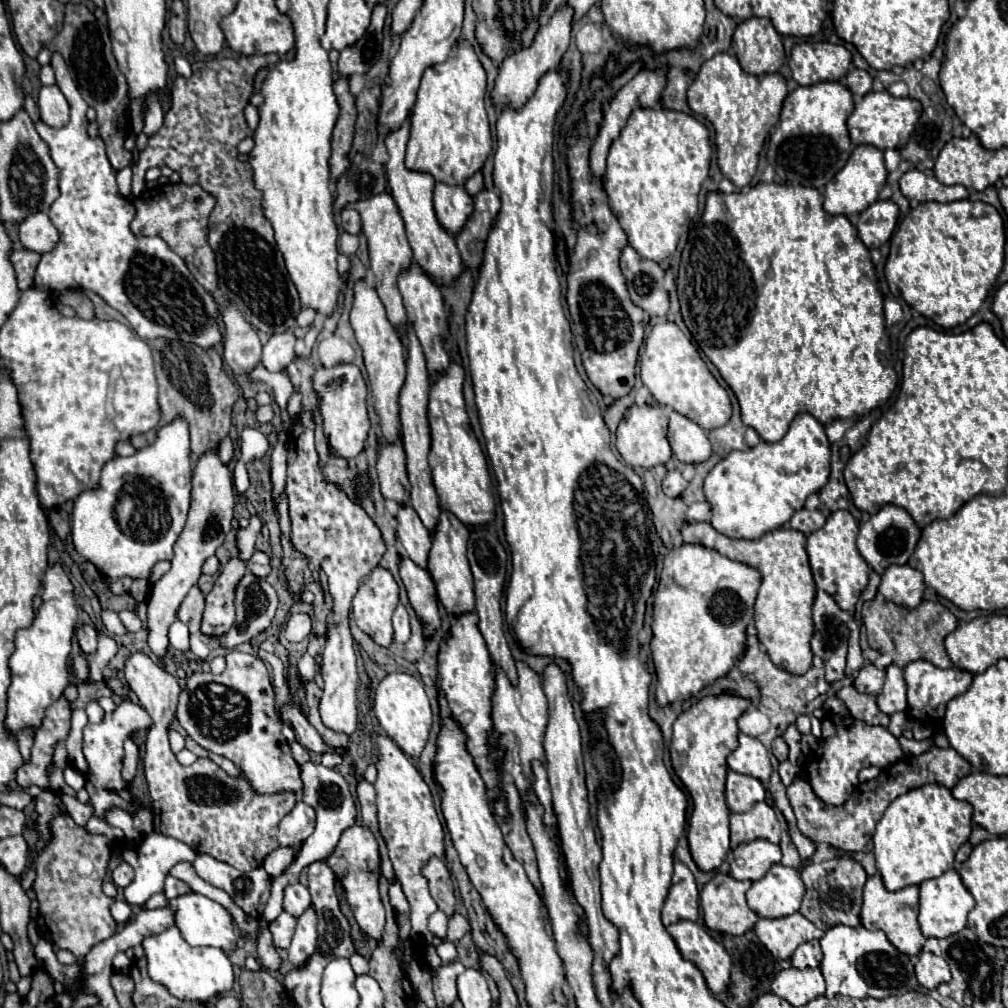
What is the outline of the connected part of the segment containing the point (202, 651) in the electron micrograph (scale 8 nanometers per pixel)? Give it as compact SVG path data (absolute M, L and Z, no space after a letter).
M192 634L192 636L190 636L190 650L194 652L196 658L206 660L208 654L210 654L210 644L208 644L200 634Z

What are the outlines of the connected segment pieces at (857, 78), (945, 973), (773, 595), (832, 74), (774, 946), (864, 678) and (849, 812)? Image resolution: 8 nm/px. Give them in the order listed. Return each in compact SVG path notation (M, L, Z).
M852 68L846 76L846 84L850 88L852 94L866 94L872 90L872 78L866 70L858 70L858 68Z
M922 952L918 956L916 962L916 978L920 982L920 986L924 986L926 990L934 990L938 984L942 982L950 982L950 970L944 958L930 954L930 952Z
M708 522L686 524L682 528L682 536L684 542L714 548L722 556L752 566L760 572L762 584L754 604L754 624L758 630L758 640L766 648L766 654L770 656L774 666L786 672L794 672L794 676L806 674L812 668L810 638L812 602L816 594L816 586L806 556L806 536L792 528L778 528L764 534L760 540L732 540L716 532Z
M802 42L792 48L788 66L800 86L810 86L822 80L840 80L846 76L850 62L850 52L840 44Z
M800 912L782 916L782 918L774 918L774 920L760 918L754 930L760 942L772 952L772 956L782 958L782 960L788 960L802 942L824 936L824 932L818 930Z
M866 664L858 676L854 674L854 688L858 692L866 692L866 694L878 694L882 690L882 684L884 684L884 678L886 678L886 672L876 668L874 664Z
M932 748L926 754L920 756L904 756L898 760L892 768L882 770L878 778L862 782L854 794L840 806L832 806L822 802L812 786L806 780L796 780L794 784L788 786L788 800L794 808L794 814L798 818L798 828L800 832L810 838L816 844L828 844L844 852L870 852L872 850L872 834L876 822L882 818L886 806L896 800L898 796L920 788L924 784L942 784L946 788L954 788L960 778L972 772L972 766L968 764L966 770L966 760L954 750L954 748Z

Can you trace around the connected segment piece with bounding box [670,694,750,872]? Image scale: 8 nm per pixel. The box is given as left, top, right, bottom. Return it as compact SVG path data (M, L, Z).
M720 694L706 696L692 704L690 710L682 712L674 722L674 736L670 742L670 758L674 774L686 786L692 798L692 816L688 822L688 846L696 866L702 872L714 872L726 858L730 850L730 810L724 798L726 782L726 756L738 746L738 716L748 708L748 700Z

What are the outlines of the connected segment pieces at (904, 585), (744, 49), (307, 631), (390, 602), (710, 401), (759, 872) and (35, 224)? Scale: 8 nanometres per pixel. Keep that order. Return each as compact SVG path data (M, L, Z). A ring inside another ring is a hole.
M890 566L882 576L878 592L898 606L916 608L924 594L922 572L910 566Z
M768 18L744 20L734 32L732 52L742 70L754 76L778 72L784 64L782 38Z
M292 613L285 627L285 637L289 642L303 641L311 634L312 622L306 613Z
M376 566L370 580L354 596L354 620L376 644L388 648L394 640L392 612L398 606L398 584L392 574Z
M660 322L652 328L640 356L640 378L660 406L674 408L704 430L720 428L732 416L728 392L716 382L696 346L674 322Z
M752 840L740 844L732 850L734 860L730 862L730 876L736 880L760 880L770 870L772 864L778 864L782 858L780 846L770 844L770 840Z
M36 212L26 216L20 224L20 242L28 250L44 254L58 244L58 230L54 228L46 212Z

